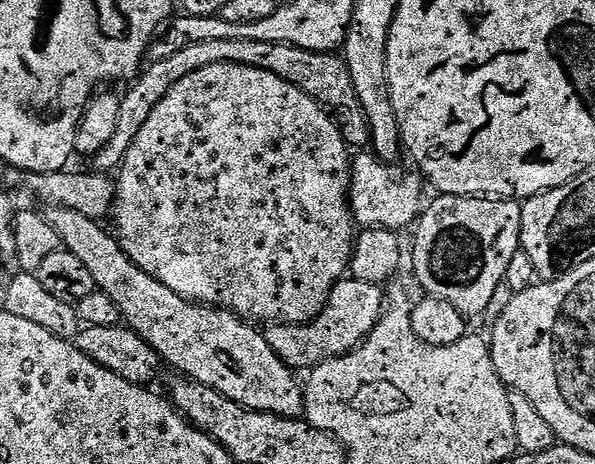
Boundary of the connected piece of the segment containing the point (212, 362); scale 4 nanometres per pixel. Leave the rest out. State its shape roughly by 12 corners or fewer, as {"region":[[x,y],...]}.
{"region":[[44,217],[125,326],[185,379],[298,418],[263,333],[180,298],[97,219]]}

